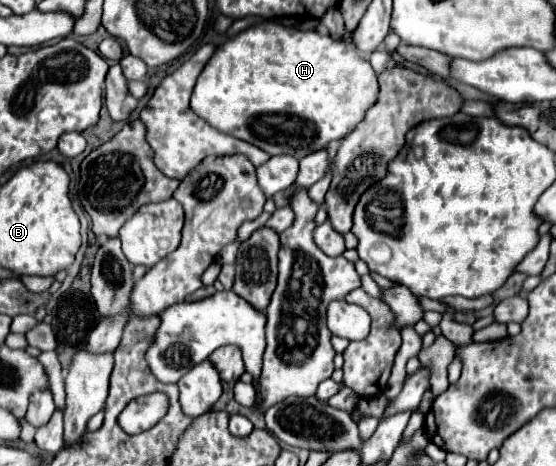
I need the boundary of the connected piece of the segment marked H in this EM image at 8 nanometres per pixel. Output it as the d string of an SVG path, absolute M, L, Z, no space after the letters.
M266 21L266 23L260 23L260 25L254 25L246 31L242 31L238 37L230 39L228 43L224 43L214 55L212 59L208 61L208 67L202 71L202 75L198 77L198 83L194 87L194 93L192 93L192 101L190 101L190 107L194 109L194 113L204 119L208 125L212 125L214 129L222 131L222 133L228 133L228 135L234 135L242 141L248 141L264 151L268 151L270 155L292 155L296 159L302 159L314 151L320 151L324 149L330 141L342 141L346 135L350 135L356 125L364 119L366 111L378 101L378 75L374 73L372 65L368 63L368 59L360 57L356 53L356 49L342 41L342 39L336 39L324 31L302 31L302 29L292 29L292 27L284 27L284 25L278 25L278 23L272 23L272 21Z

